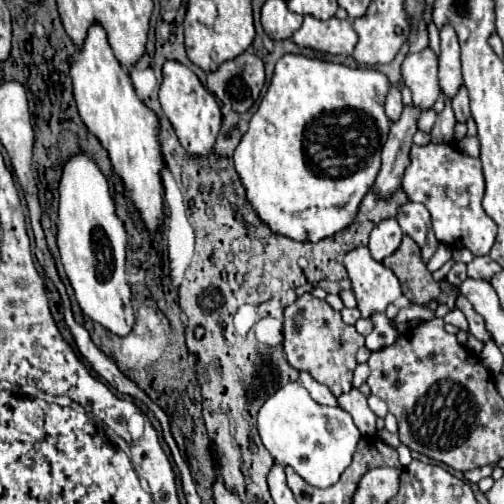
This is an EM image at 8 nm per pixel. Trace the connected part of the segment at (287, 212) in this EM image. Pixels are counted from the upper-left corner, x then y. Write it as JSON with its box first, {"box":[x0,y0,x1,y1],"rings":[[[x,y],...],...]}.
{"box":[234,54,392,242],"rings":[[[284,54],[276,62],[276,70],[274,70],[272,82],[268,86],[268,92],[262,98],[256,114],[250,118],[248,132],[242,136],[242,140],[234,152],[234,166],[246,188],[246,196],[252,202],[252,206],[256,208],[258,216],[272,228],[272,232],[288,236],[298,242],[320,242],[328,236],[334,236],[336,232],[344,230],[346,226],[350,226],[354,222],[358,206],[360,206],[362,198],[366,196],[366,192],[370,190],[370,186],[376,180],[376,174],[380,170],[380,150],[382,150],[382,146],[388,138],[388,130],[390,130],[390,120],[384,114],[384,100],[386,100],[386,94],[390,88],[392,88],[390,80],[382,72],[372,70],[372,68],[350,68],[344,64],[308,58],[302,54]]]}

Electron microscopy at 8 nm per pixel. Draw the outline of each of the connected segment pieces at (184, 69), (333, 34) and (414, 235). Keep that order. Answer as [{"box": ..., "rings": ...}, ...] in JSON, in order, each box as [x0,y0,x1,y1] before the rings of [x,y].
[{"box":[160,60,222,156],"rings":[[[176,60],[164,62],[162,76],[164,80],[160,86],[160,104],[180,144],[194,156],[206,156],[212,150],[216,136],[220,132],[220,124],[222,124],[222,114],[220,114],[220,106],[216,98],[202,86],[198,76],[188,66]]]},{"box":[292,16,358,54],"rings":[[[304,16],[300,30],[294,32],[292,40],[302,48],[314,48],[326,54],[352,54],[358,34],[348,20],[330,18],[316,20],[314,16]]]},{"box":[396,202,440,262],"rings":[[[408,202],[398,210],[396,220],[398,220],[402,232],[418,242],[418,246],[422,248],[422,258],[424,258],[424,262],[428,262],[430,256],[440,246],[440,242],[432,234],[432,222],[430,222],[430,214],[428,214],[426,206]]]}]

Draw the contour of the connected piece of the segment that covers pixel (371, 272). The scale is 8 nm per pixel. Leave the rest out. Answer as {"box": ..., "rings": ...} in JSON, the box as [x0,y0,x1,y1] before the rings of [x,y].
{"box":[344,248,402,318],"rings":[[[356,248],[346,254],[344,266],[352,282],[352,292],[358,302],[362,318],[370,318],[376,312],[386,312],[398,296],[402,296],[400,282],[392,270],[382,266],[370,256],[368,248]]]}

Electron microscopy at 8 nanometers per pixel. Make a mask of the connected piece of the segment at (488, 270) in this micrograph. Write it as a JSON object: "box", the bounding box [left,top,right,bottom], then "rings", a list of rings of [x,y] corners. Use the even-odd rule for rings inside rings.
{"box":[468,256,502,280],"rings":[[[476,256],[468,264],[468,276],[476,278],[476,280],[492,280],[492,276],[498,274],[500,270],[502,270],[502,266],[496,264],[490,256]]]}

